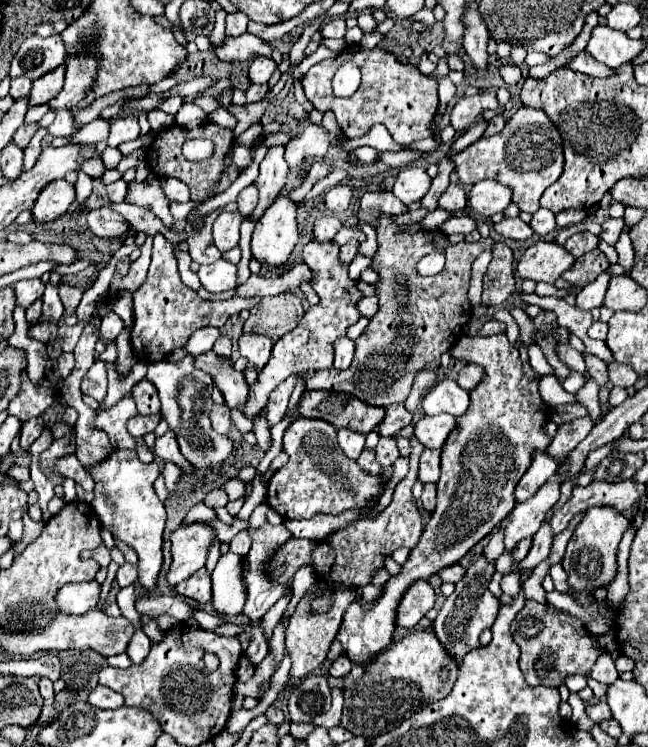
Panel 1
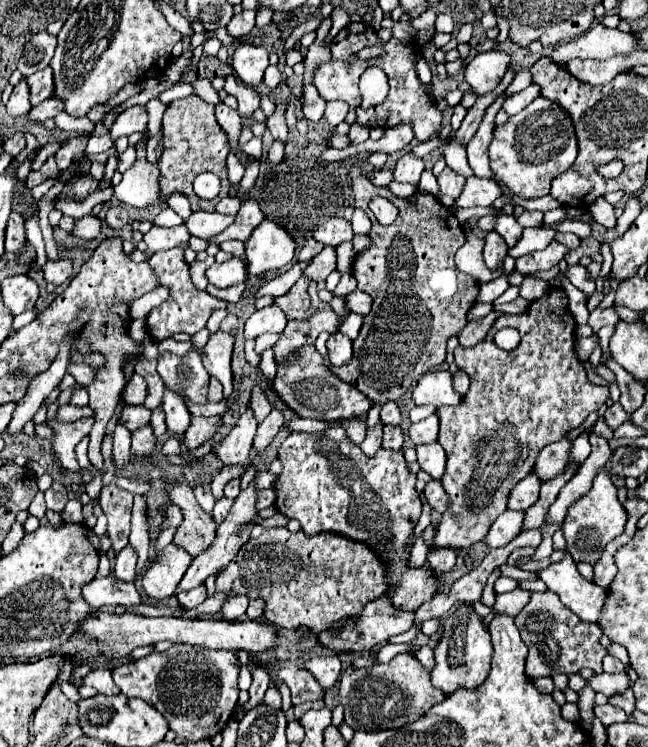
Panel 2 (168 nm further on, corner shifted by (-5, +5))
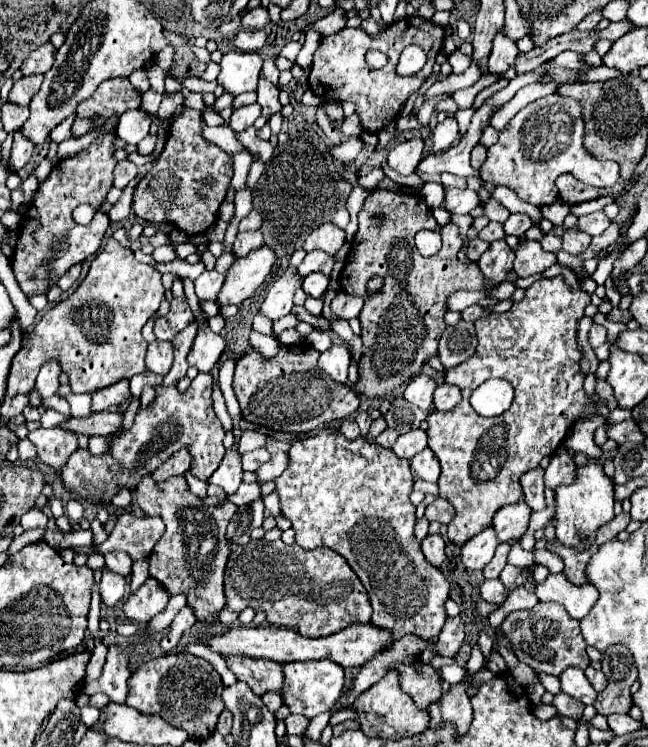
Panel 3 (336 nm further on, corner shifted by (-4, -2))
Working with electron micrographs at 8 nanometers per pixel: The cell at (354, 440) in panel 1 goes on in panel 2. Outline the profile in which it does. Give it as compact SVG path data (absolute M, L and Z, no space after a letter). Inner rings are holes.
M353 418L353 420L349 420L349 422L345 424L345 430L347 430L347 436L359 446L359 444L363 442L363 438L365 438L367 424L365 424L363 418Z

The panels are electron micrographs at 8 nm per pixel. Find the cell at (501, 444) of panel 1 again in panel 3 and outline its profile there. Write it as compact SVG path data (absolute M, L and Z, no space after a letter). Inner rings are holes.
M564 277L540 279L532 283L526 291L526 297L520 303L514 303L508 313L492 313L476 321L478 349L476 353L458 367L446 371L446 381L458 385L462 391L462 401L452 411L434 411L428 415L428 447L440 461L442 475L438 479L440 497L448 499L456 515L448 523L448 539L454 545L464 545L468 539L492 525L494 513L510 503L524 499L520 477L530 471L534 465L556 451L560 441L566 437L568 429L584 415L586 409L596 409L598 405L584 393L584 373L578 367L580 347L576 343L576 325L584 317L584 307L590 303L588 293L570 291L564 283ZM490 377L502 377L514 387L512 407L498 417L482 417L470 405L472 391Z

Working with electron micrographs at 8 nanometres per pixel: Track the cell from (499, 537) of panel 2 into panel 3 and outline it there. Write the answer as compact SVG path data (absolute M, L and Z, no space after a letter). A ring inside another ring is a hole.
M488 527L486 531L482 531L480 535L472 537L468 543L464 543L462 549L462 563L466 569L474 571L474 569L484 569L490 559L494 557L494 551L498 547L498 535L492 527Z

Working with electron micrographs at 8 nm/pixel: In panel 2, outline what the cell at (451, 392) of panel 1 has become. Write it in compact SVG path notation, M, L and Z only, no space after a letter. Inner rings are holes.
M433 370L421 376L417 386L413 388L415 404L433 404L433 406L455 406L461 402L461 396L453 390L451 372Z

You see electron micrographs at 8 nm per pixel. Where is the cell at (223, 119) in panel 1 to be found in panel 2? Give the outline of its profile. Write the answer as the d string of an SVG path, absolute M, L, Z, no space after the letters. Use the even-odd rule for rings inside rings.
M232 150L229 151L226 164L230 184L238 184L243 177L244 168Z

